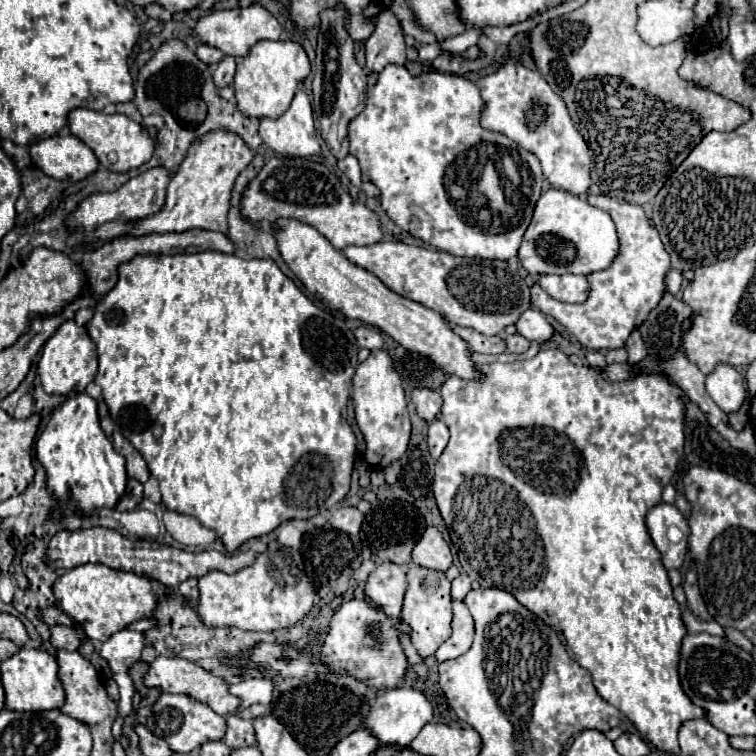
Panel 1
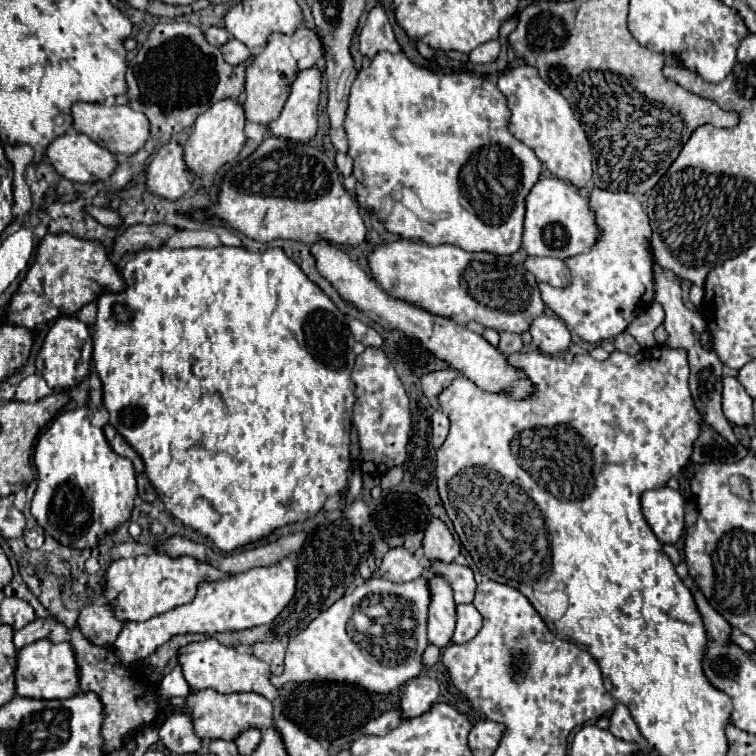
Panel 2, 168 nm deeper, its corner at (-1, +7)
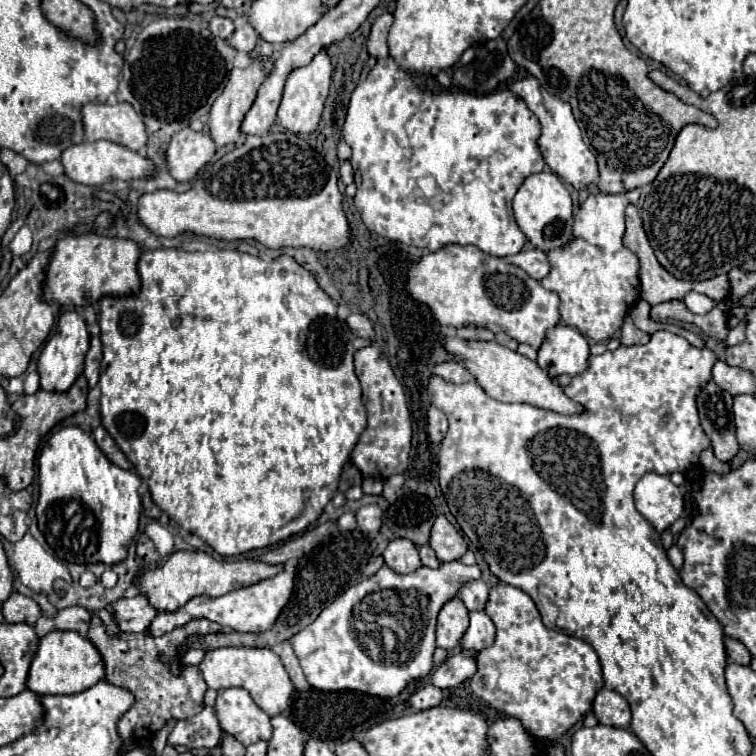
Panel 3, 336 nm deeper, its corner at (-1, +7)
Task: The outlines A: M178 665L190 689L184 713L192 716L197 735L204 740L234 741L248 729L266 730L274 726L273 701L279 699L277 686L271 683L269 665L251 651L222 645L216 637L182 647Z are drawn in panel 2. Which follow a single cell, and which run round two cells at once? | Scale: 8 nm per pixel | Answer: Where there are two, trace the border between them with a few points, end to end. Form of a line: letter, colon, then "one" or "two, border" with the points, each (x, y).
A: two, border (192, 690), (212, 688), (221, 692), (253, 691), (262, 694), (272, 702)

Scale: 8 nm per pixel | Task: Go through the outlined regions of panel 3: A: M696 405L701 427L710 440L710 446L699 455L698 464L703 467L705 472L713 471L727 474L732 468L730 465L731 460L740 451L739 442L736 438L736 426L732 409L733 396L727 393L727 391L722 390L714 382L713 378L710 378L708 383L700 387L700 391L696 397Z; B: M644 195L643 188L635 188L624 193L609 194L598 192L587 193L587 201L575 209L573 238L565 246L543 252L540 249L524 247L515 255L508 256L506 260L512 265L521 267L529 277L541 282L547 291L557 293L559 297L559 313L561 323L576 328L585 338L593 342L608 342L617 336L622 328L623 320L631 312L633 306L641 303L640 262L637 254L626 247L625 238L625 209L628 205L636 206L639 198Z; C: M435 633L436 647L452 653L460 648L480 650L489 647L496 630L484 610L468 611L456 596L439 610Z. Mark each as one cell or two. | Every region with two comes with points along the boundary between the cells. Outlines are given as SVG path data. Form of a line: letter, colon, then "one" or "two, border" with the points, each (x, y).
A: two, border (709, 446), (720, 460), (729, 462)
B: two, border (546, 252), (549, 269), (548, 273), (539, 281)
C: two, border (469, 611), (467, 614), (468, 624), (459, 639), (460, 647)

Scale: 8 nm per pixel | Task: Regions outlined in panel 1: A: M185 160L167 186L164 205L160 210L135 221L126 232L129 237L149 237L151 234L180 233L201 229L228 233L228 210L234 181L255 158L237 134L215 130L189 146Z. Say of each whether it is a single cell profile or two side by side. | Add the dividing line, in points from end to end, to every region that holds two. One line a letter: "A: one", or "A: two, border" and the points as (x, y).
A: one

